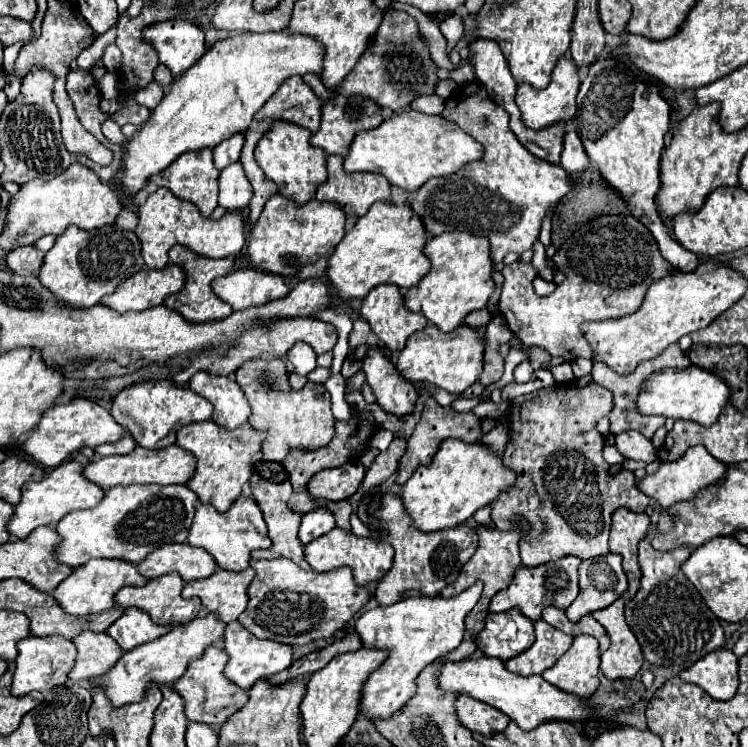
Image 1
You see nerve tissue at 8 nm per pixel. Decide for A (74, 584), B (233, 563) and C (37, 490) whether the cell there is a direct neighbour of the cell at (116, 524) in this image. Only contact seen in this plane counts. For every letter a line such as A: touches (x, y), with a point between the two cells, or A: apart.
A: touches (106, 558)
B: touches (192, 521)
C: touches (81, 509)

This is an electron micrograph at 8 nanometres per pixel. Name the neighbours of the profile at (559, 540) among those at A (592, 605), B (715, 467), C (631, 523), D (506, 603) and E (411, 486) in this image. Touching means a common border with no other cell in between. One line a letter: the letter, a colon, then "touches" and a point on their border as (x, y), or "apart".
A: touches (596, 556)
B: touches (642, 492)
C: touches (611, 521)
D: touches (552, 560)
E: touches (511, 486)

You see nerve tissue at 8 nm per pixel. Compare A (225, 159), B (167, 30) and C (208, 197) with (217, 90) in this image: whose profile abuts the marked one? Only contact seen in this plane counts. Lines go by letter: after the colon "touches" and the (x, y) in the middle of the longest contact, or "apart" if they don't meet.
A: touches (227, 138)
B: touches (191, 66)
C: touches (179, 156)

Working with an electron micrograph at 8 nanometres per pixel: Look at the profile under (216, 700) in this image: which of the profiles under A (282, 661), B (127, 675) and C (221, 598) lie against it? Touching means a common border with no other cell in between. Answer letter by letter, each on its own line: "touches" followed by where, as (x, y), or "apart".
A: touches (226, 675)
B: touches (195, 659)
C: apart

